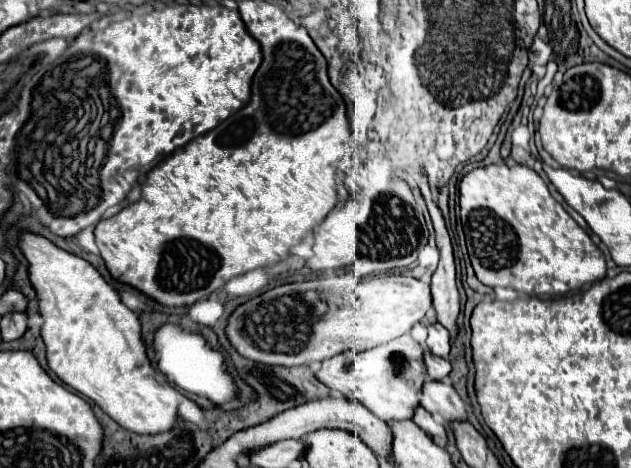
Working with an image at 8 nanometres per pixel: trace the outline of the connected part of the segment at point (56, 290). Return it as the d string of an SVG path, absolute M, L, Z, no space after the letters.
M21 232L17 248L29 264L29 280L37 294L37 306L43 318L41 338L47 348L49 368L73 390L81 392L97 406L101 406L101 410L109 414L115 422L119 422L123 428L135 434L155 434L169 430L177 422L177 406L181 394L167 382L161 382L155 368L151 368L141 338L141 324L135 312L131 312L119 300L119 294L113 290L111 284L107 284L107 280L91 262L55 246L41 234Z

